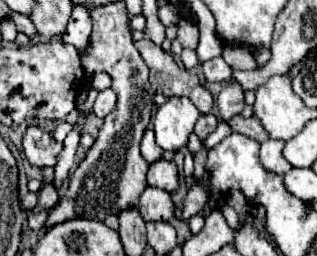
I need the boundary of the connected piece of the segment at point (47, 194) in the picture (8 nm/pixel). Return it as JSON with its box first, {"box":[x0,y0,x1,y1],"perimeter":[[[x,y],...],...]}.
{"box":[38,184,58,208],"perimeter":[[[50,184],[50,186],[44,186],[38,194],[38,204],[42,204],[44,208],[52,208],[54,204],[58,202],[58,194],[56,194],[56,188]]]}

